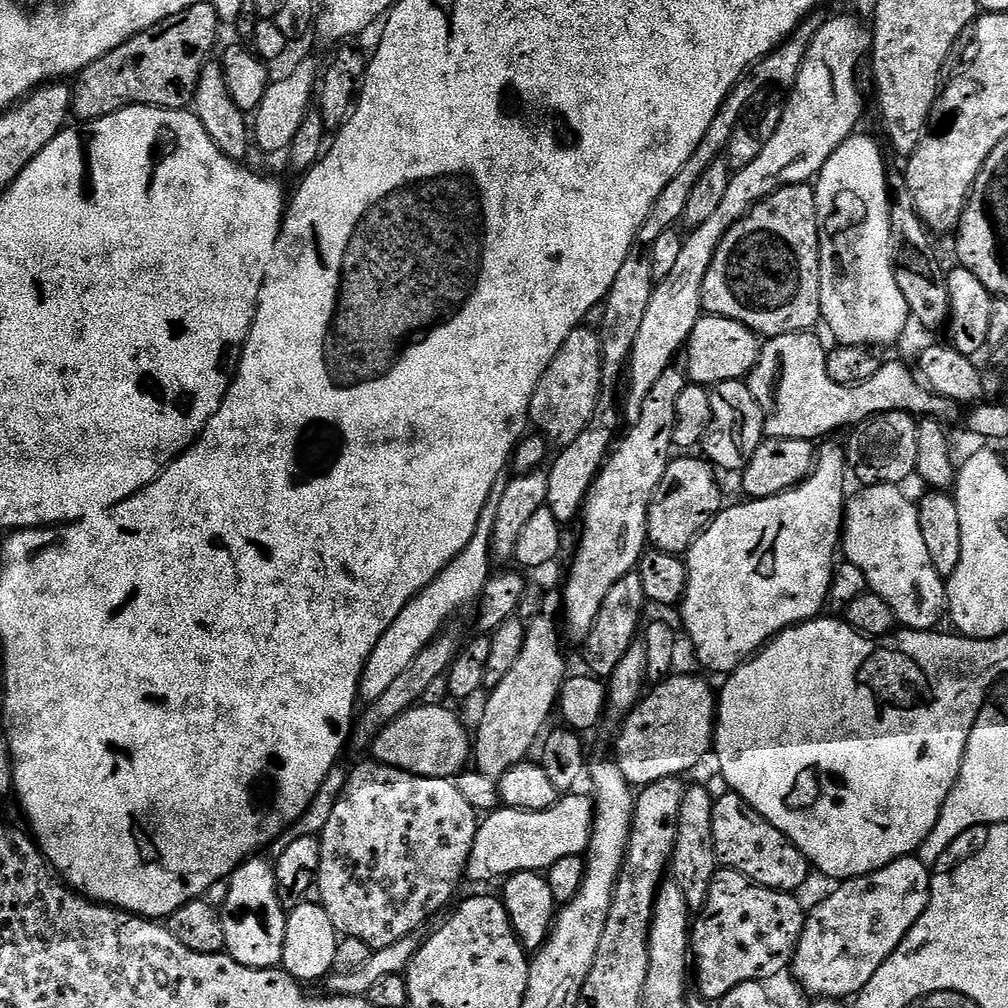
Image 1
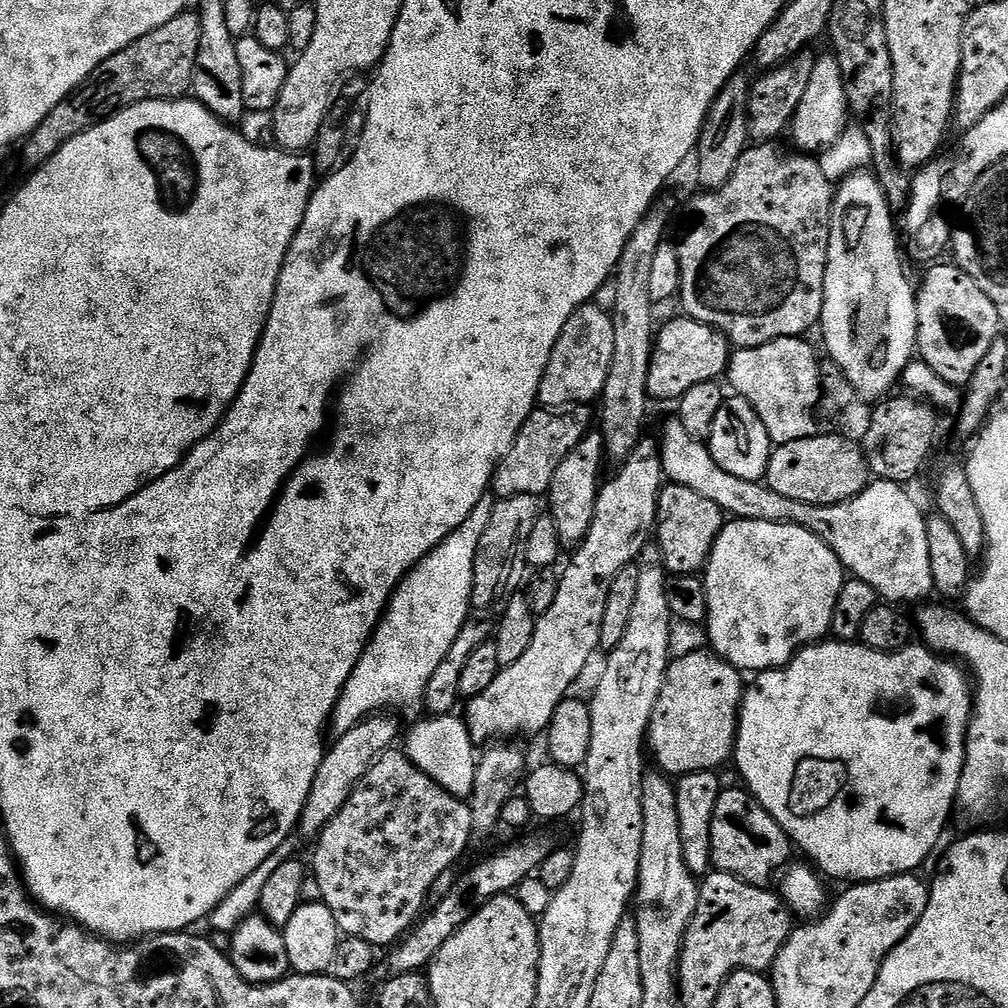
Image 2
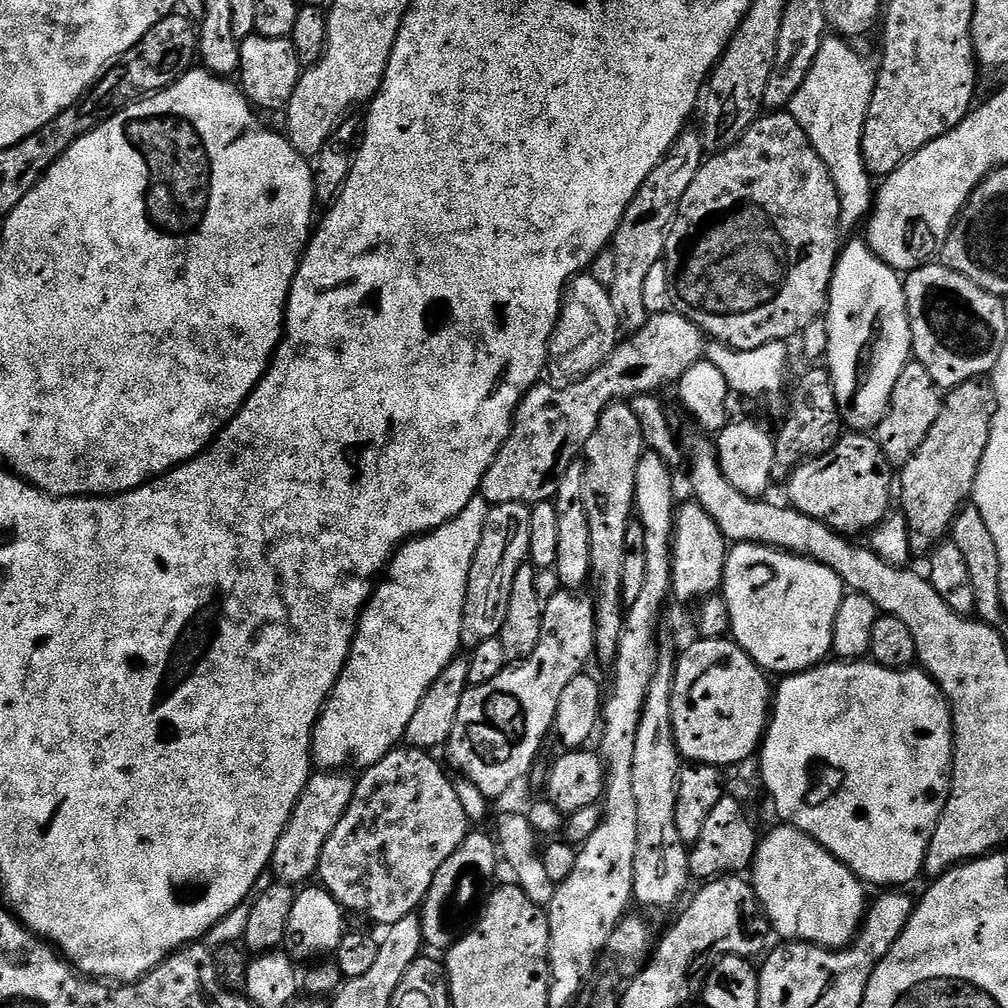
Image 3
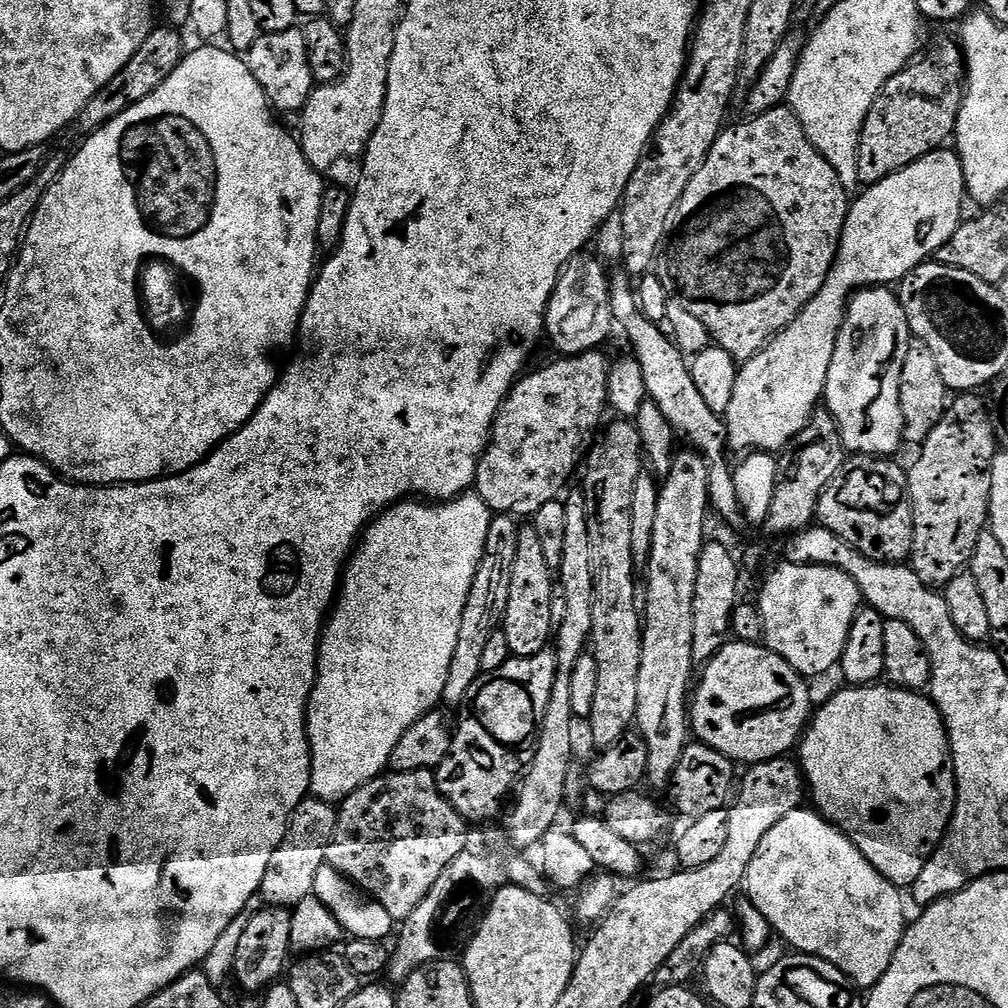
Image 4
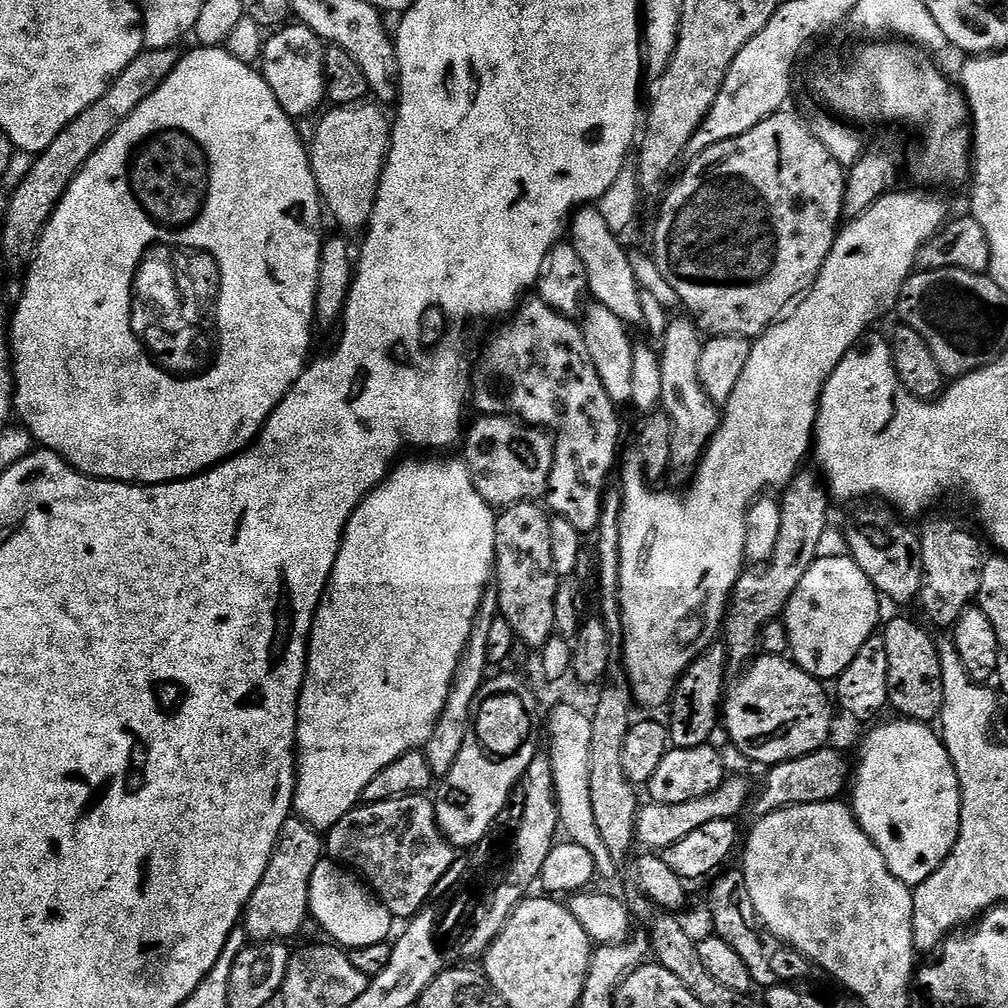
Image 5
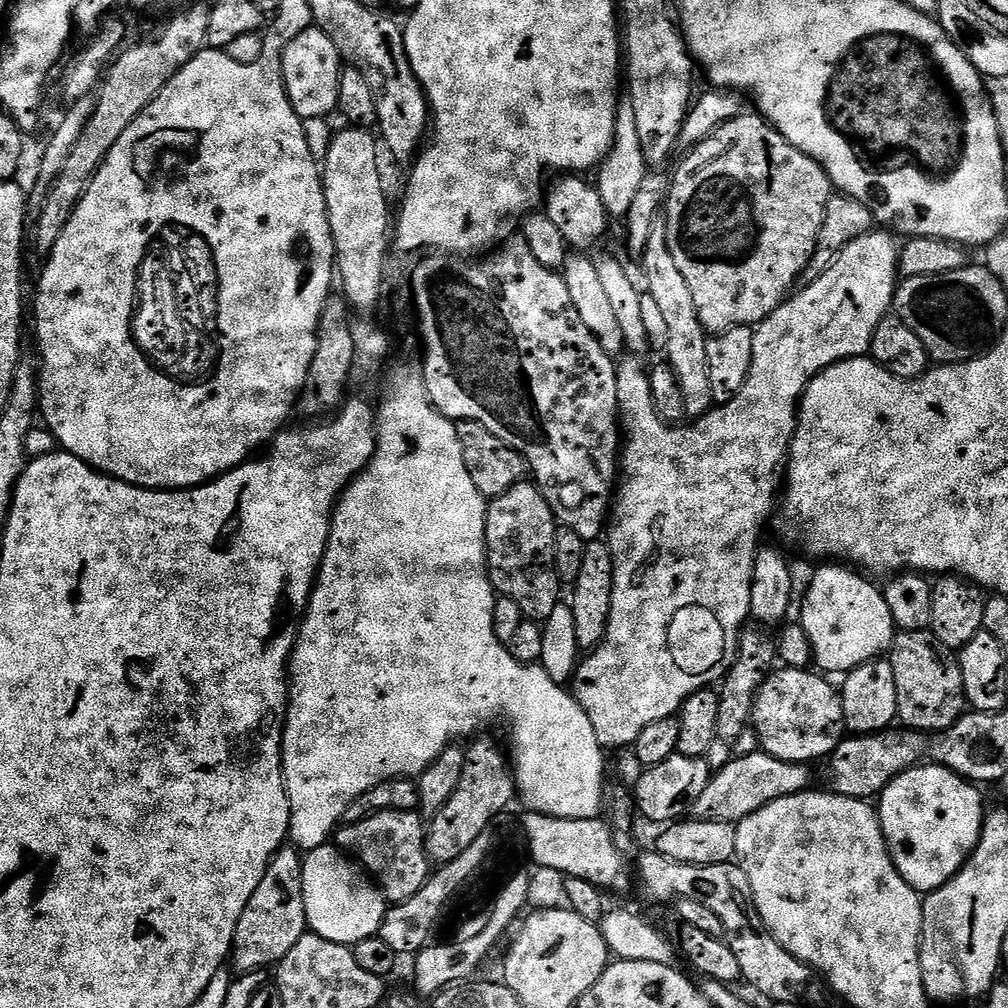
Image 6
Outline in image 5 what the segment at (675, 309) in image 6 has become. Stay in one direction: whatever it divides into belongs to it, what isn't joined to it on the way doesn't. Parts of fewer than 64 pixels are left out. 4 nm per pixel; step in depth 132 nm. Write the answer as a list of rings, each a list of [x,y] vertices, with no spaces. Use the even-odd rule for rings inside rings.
[[[669,319],[668,329],[662,338],[664,348],[659,349],[662,366],[662,411],[668,415],[672,423],[672,468],[675,471],[691,473],[704,457],[712,435],[718,430],[722,415],[721,405],[715,404],[702,390],[702,382],[698,378],[698,362],[702,358],[702,346],[705,337],[691,319]]]

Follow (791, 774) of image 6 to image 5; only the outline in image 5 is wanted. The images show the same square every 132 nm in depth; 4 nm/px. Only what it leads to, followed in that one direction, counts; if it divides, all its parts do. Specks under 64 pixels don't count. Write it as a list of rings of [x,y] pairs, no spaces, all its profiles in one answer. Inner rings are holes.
[[[729,775],[710,794],[702,794],[702,798],[693,798],[691,802],[674,802],[673,804],[645,803],[638,815],[636,815],[636,836],[639,843],[645,844],[648,850],[663,850],[674,846],[686,834],[691,834],[702,826],[715,820],[736,820],[739,812],[749,807],[750,797],[754,792],[754,784],[744,776]]]

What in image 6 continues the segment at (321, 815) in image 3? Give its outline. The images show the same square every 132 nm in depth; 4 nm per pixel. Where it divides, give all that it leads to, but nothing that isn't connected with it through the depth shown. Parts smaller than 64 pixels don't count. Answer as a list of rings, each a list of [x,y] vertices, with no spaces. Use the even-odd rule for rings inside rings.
[[[285,846],[272,857],[270,866],[254,890],[254,898],[246,902],[242,918],[238,918],[238,930],[234,934],[231,963],[236,963],[236,972],[259,972],[279,964],[280,959],[290,954],[294,942],[309,931],[306,918],[306,902],[302,894],[304,856],[295,847]]]

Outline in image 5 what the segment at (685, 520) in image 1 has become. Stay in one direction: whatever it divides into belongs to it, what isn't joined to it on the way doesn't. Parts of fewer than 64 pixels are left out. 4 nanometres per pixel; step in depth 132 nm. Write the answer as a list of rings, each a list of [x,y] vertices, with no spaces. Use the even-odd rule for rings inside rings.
[[[717,642],[706,649],[702,655],[691,664],[680,681],[676,683],[676,690],[672,694],[670,709],[672,717],[666,720],[668,738],[673,748],[693,748],[709,743],[716,728],[722,724],[722,705],[726,695],[724,672],[729,671],[728,656],[724,652],[723,643]]]

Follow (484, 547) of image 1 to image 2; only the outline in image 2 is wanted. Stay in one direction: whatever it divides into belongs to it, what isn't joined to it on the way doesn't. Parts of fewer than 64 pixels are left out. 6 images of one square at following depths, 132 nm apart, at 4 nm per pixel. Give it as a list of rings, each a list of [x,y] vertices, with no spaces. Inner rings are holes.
[[[491,499],[480,500],[470,510],[466,522],[455,528],[433,552],[428,552],[422,562],[415,564],[396,588],[380,625],[364,647],[358,666],[354,666],[332,711],[333,733],[350,730],[365,716],[391,709],[388,708],[391,704],[404,708],[423,701],[430,674],[446,658],[454,638],[458,638],[458,630],[470,619],[474,558],[478,554],[478,542],[482,542],[482,530],[490,523],[492,506]]]

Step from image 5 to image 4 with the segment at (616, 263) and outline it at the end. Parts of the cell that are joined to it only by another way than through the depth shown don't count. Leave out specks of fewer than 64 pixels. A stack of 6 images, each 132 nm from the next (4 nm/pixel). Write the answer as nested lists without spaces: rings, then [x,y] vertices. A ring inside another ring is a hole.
[[[619,275],[611,277],[608,289],[612,319],[615,327],[619,331],[621,328],[632,343],[631,355],[638,362],[638,366],[642,366],[642,382],[646,382],[648,399],[656,403],[662,414],[666,414],[666,422],[670,422],[672,431],[677,437],[683,443],[685,440],[688,443],[685,445],[699,452],[708,463],[708,503],[711,511],[715,515],[717,512],[728,524],[743,525],[745,518],[740,513],[738,494],[734,494],[732,468],[724,461],[724,452],[726,453],[728,448],[728,425],[721,417],[714,414],[714,410],[710,410],[710,406],[706,406],[702,394],[698,394],[698,386],[694,386],[691,367],[668,333],[644,316],[637,293],[634,291],[633,281],[627,275]]]

